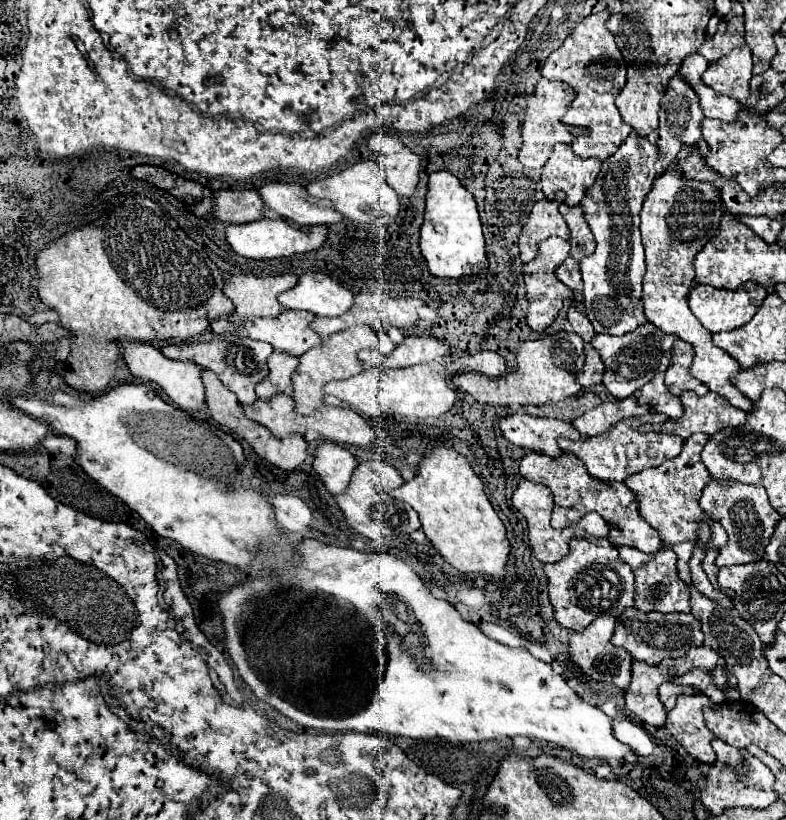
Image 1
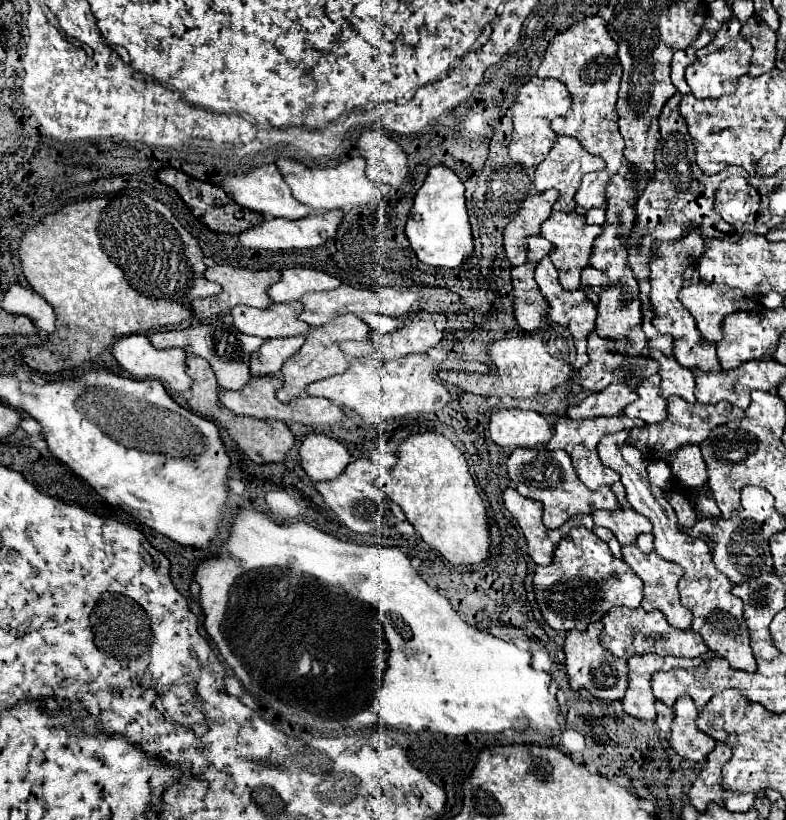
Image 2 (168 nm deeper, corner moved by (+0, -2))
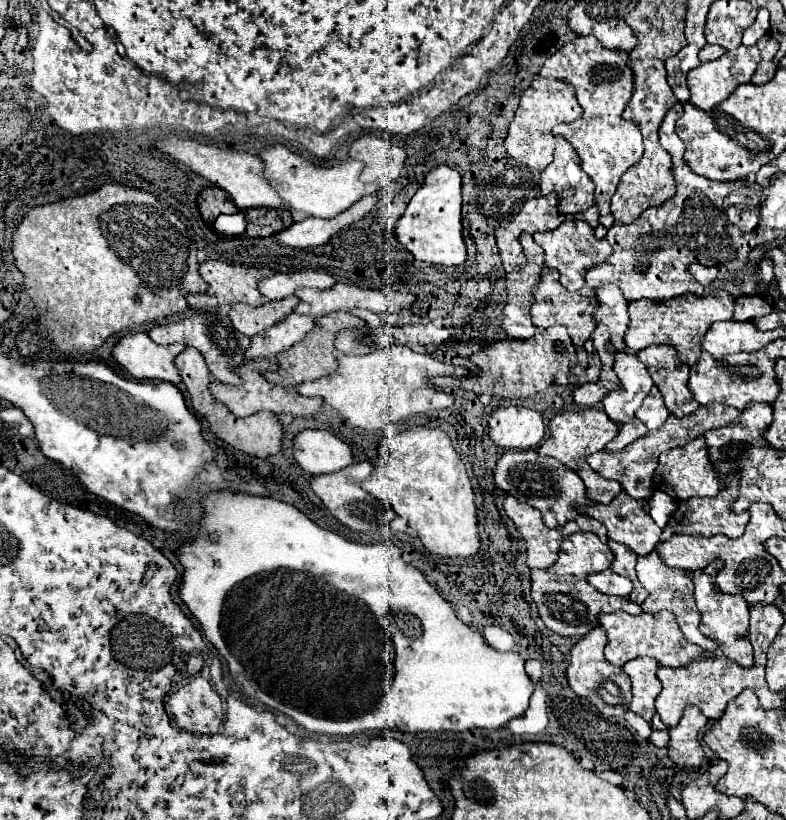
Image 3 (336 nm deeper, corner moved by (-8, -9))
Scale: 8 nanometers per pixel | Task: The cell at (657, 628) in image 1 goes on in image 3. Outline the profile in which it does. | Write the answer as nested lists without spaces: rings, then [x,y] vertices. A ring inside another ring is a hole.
[[[661,610],[657,614],[641,614],[641,616],[631,616],[627,612],[615,612],[615,614],[601,612],[599,626],[605,628],[607,638],[609,638],[609,644],[605,648],[605,656],[615,666],[623,666],[625,662],[639,658],[639,656],[651,656],[661,666],[677,668],[677,666],[689,664],[689,660],[693,660],[695,656],[715,656],[713,652],[705,652],[699,646],[689,644],[685,640],[683,632],[679,630],[675,614],[669,610]]]

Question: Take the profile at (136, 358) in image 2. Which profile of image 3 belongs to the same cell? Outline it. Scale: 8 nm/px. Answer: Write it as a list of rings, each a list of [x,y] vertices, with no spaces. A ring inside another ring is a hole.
[[[129,332],[125,336],[121,336],[117,340],[117,344],[113,346],[113,358],[133,376],[139,380],[165,380],[171,384],[179,384],[181,378],[177,374],[177,368],[173,366],[173,358],[183,350],[185,346],[181,344],[169,344],[169,346],[161,346],[155,344],[145,332]]]

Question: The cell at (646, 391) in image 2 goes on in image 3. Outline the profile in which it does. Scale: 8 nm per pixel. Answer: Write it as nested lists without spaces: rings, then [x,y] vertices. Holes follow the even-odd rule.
[[[653,386],[653,390],[645,396],[641,408],[637,410],[637,418],[649,428],[649,430],[655,430],[655,428],[661,428],[661,424],[667,420],[669,412],[665,410],[665,404],[663,404],[663,396],[661,392]]]

